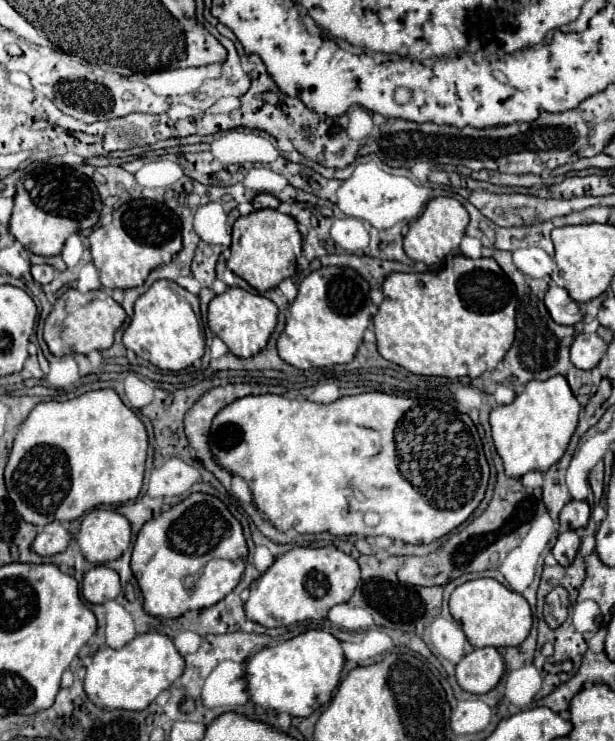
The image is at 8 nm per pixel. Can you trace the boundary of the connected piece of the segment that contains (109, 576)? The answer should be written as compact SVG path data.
M106 565L92 567L84 575L82 595L88 603L104 603L104 601L116 599L120 595L120 591L122 591L122 585L120 585L118 573Z

